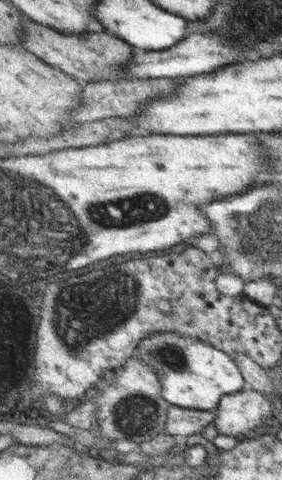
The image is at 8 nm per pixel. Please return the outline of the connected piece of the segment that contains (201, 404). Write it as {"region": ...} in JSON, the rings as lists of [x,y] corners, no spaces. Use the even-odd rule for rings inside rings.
{"region":[[[156,330],[138,344],[137,354],[160,379],[162,397],[181,408],[215,411],[225,394],[248,388],[243,373],[233,356],[211,344],[178,334],[174,331]]]}

